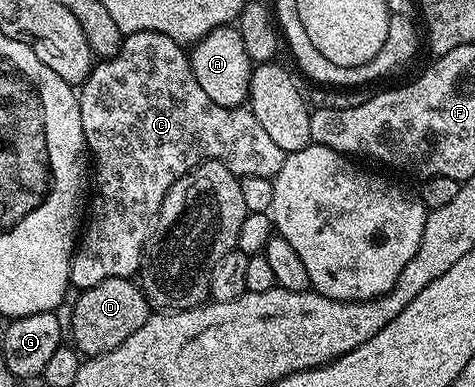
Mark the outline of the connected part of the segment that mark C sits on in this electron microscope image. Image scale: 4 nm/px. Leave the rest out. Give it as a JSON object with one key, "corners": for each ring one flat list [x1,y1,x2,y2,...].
{"corners":[[163,32,124,35,115,57,98,61,80,83,77,103,83,120,87,154,91,159,91,194,93,190,93,211,87,214,89,231,86,234,84,231,69,264,69,281,78,291,103,280,133,278,140,271,143,251,157,221,163,196,175,180,195,169,198,162,222,162,240,179,247,176,274,179,283,168,287,152,271,140,253,113,240,106,228,110,215,104,215,100,203,92,199,80,195,80,186,47,171,40,171,36,163,36]]}

